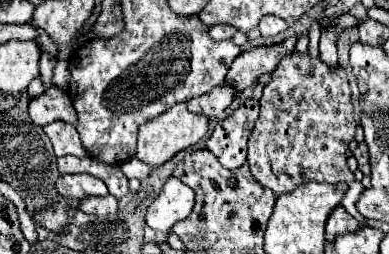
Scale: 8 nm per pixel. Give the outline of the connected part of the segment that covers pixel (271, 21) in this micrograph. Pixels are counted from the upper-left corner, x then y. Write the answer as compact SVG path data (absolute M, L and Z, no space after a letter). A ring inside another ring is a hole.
M265 16L259 24L259 30L263 36L275 36L275 34L281 34L287 30L287 22L277 16Z

